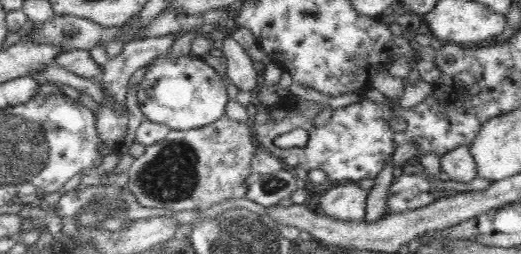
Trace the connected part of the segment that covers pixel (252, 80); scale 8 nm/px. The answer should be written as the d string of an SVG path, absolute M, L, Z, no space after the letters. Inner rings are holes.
M227 33L223 38L221 51L228 61L227 75L230 81L237 86L238 90L248 91L254 95L261 79L254 68L253 59L248 56L234 36Z

